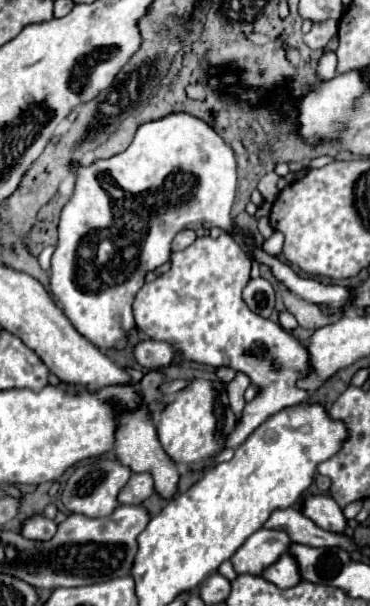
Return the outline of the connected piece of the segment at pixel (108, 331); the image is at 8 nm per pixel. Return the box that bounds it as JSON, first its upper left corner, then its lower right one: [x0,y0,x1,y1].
[51,112,351,348]

